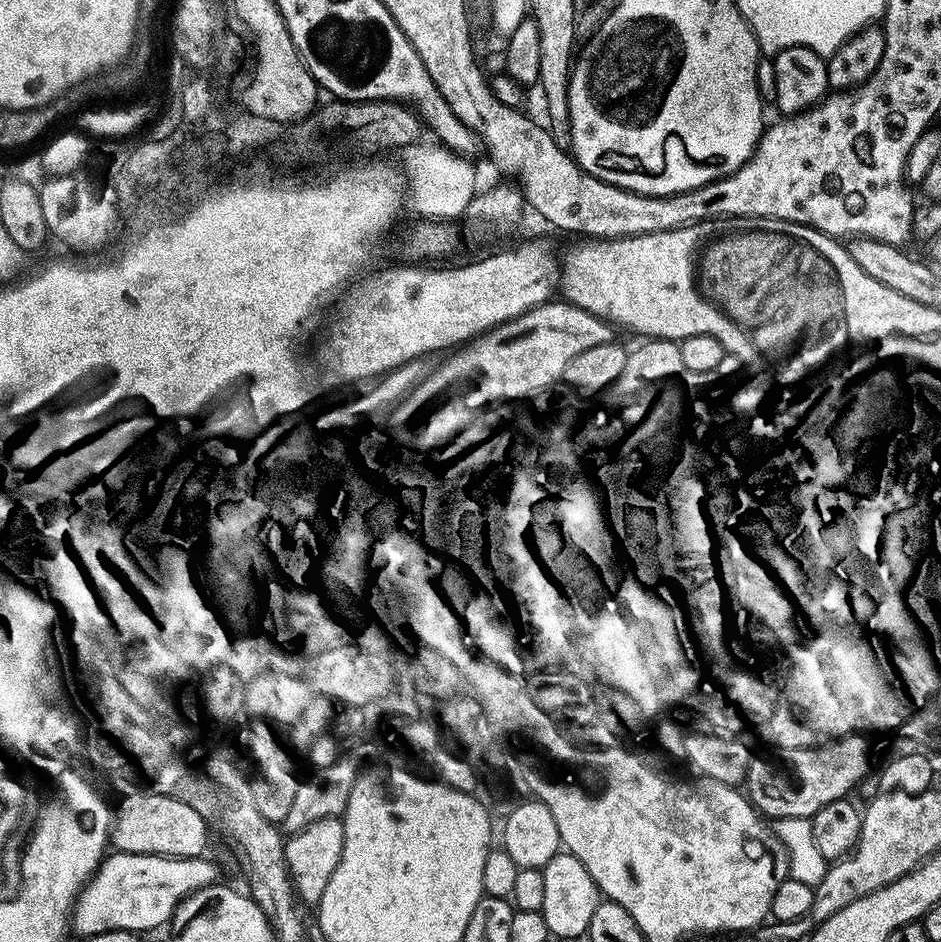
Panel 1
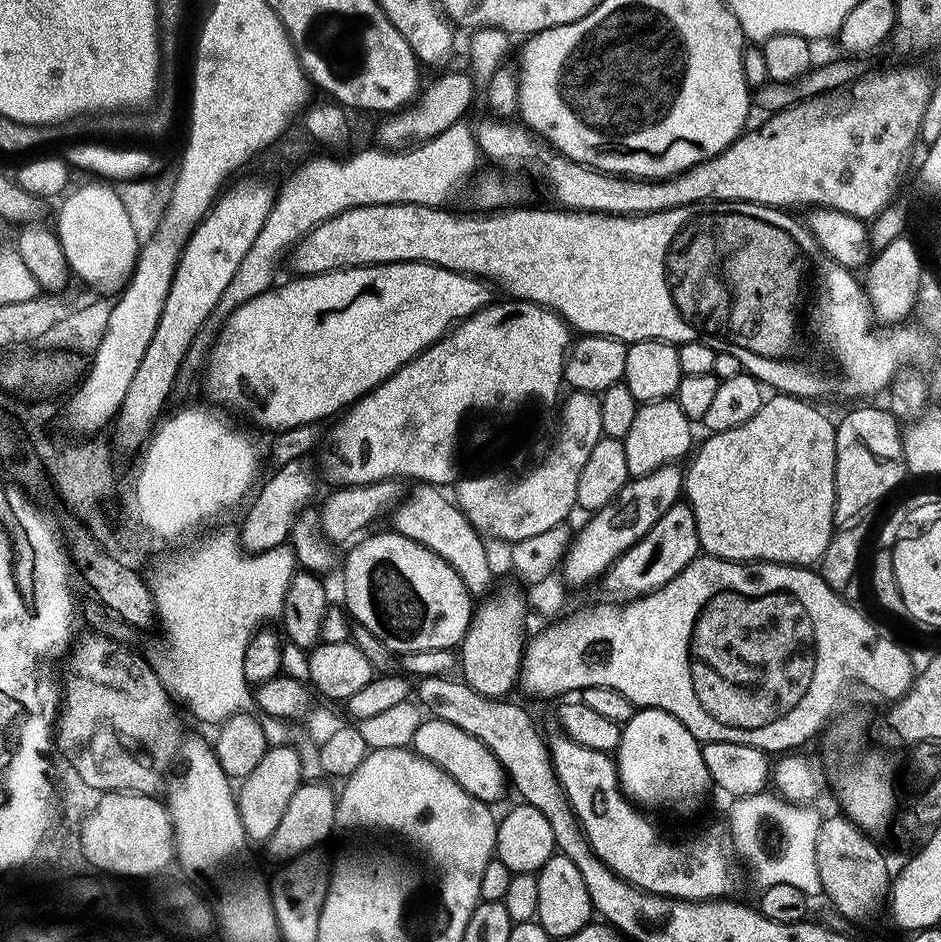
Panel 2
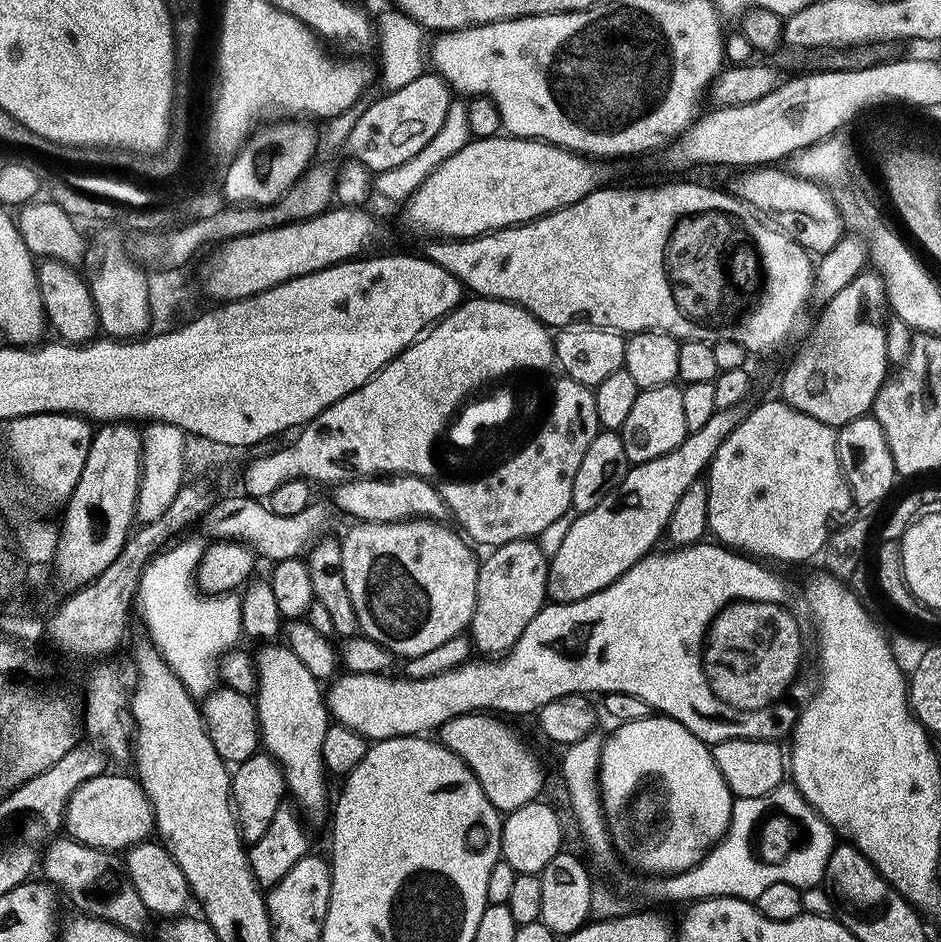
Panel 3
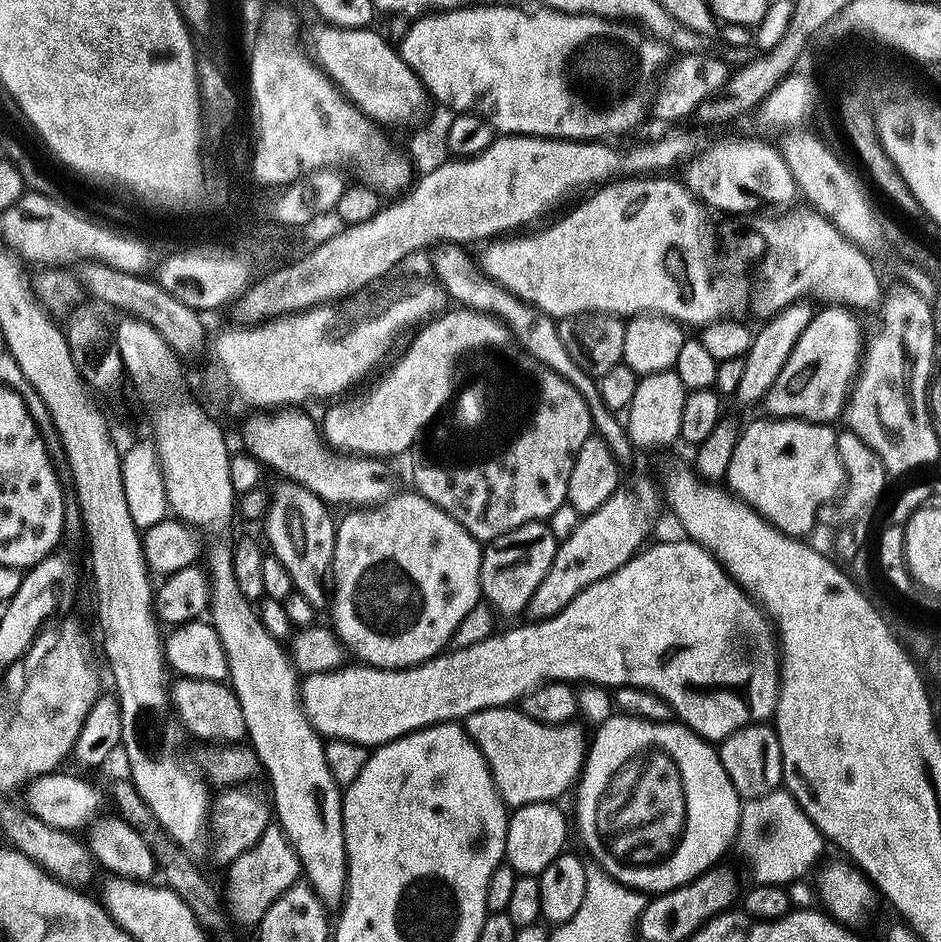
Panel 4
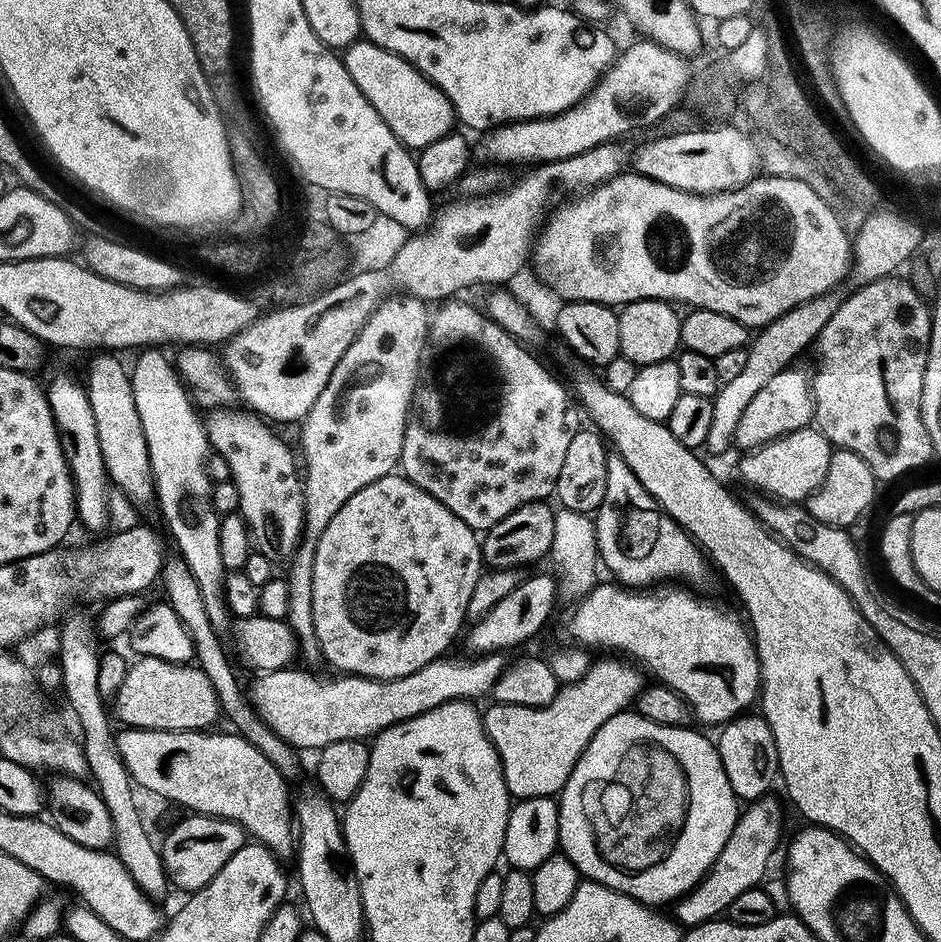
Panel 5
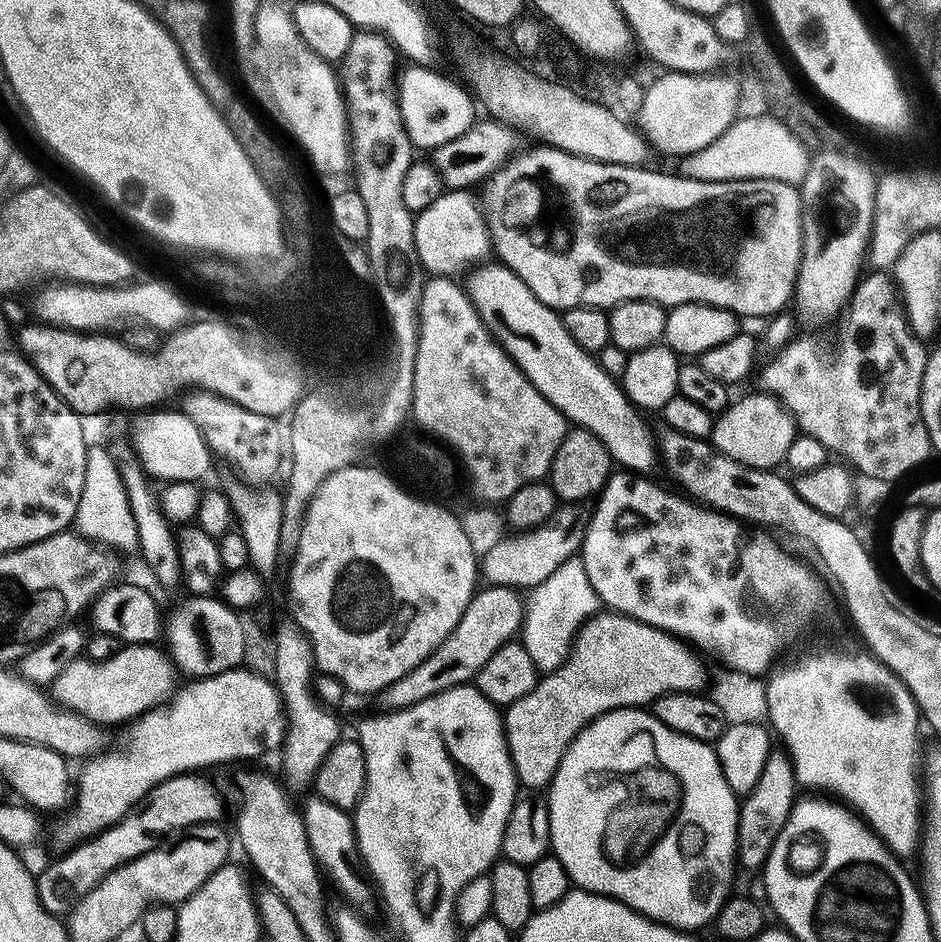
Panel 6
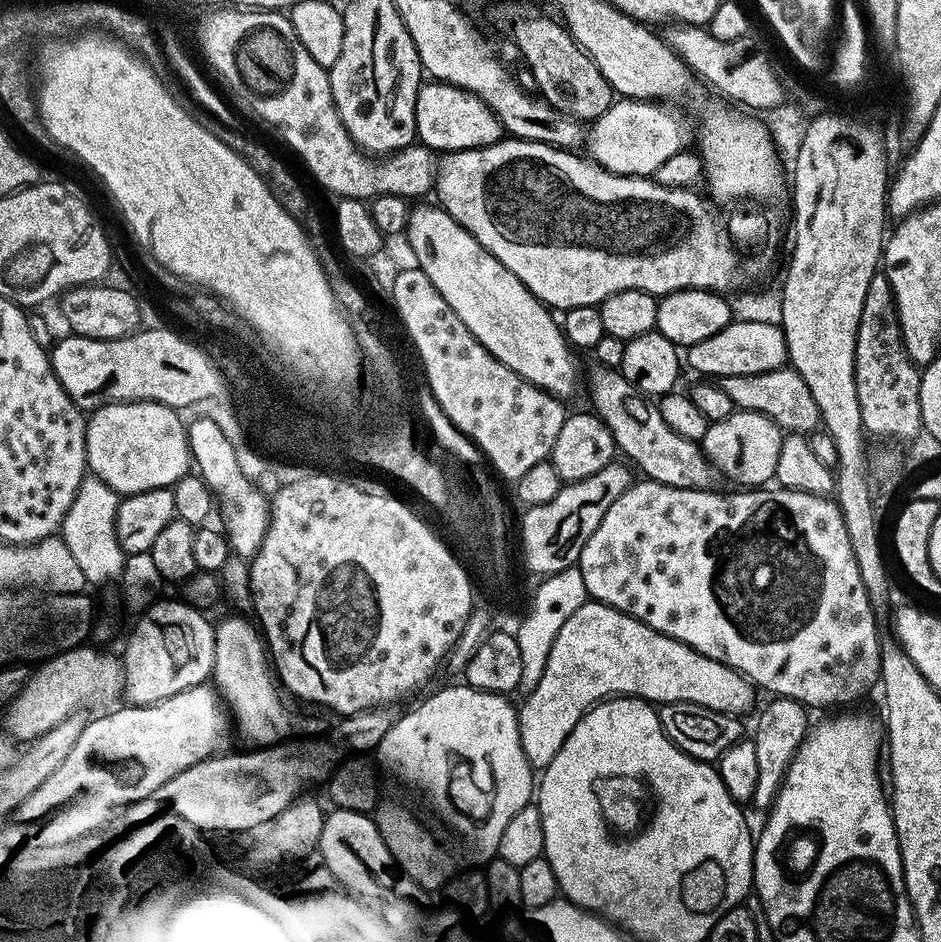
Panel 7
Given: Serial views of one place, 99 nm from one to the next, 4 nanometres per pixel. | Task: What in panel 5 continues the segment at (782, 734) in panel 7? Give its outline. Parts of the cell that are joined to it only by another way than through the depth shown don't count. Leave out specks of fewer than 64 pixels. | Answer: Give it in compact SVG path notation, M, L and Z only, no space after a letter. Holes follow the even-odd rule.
M769 794L753 800L745 807L748 808L745 812L743 809L737 815L734 830L730 838L726 838L726 846L722 846L712 868L687 896L675 901L674 916L681 925L704 924L707 920L723 917L738 894L757 887L763 881L760 879L768 872L768 863L776 852L776 843L784 828L784 808L774 797Z

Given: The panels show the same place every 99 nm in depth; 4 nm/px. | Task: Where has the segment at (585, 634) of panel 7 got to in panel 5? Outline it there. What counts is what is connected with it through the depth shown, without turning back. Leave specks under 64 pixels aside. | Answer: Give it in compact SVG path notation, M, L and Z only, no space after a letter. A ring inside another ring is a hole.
M597 659L592 662L581 680L574 684L564 684L555 698L541 708L489 703L488 712L486 708L483 713L484 728L496 748L496 753L500 755L504 780L508 783L509 793L513 797L525 800L539 796L555 797L559 794L566 786L578 758L586 750L586 746L590 746L590 738L594 738L602 725L610 722L610 718L614 718L619 712L625 711L640 695L646 684L646 680L640 677L641 669L627 659L612 659L616 660Z

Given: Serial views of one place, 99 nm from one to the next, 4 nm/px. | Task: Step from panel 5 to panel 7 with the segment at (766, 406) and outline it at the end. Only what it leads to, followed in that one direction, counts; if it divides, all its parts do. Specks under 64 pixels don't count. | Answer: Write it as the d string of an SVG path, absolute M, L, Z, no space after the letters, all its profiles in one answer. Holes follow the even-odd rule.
M734 410L728 418L709 423L700 445L704 456L723 477L729 477L738 483L735 485L744 488L760 488L775 479L783 437L783 431L764 415Z

